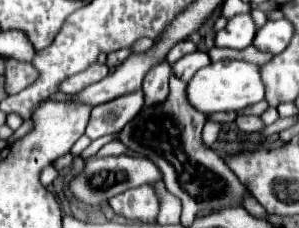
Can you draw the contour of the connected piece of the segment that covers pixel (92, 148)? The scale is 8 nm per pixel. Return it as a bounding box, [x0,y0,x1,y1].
[81,135,117,159]

